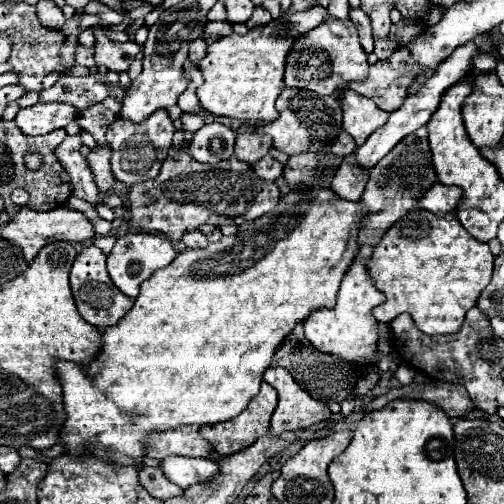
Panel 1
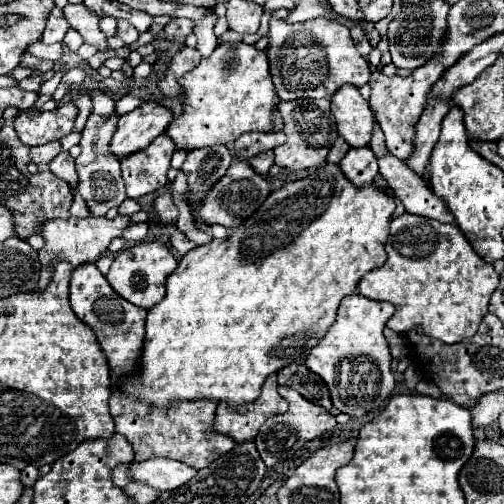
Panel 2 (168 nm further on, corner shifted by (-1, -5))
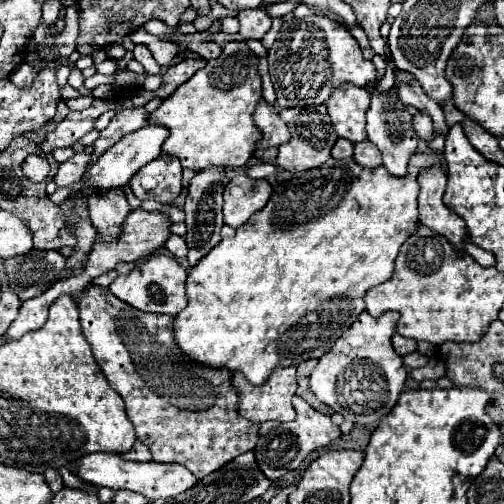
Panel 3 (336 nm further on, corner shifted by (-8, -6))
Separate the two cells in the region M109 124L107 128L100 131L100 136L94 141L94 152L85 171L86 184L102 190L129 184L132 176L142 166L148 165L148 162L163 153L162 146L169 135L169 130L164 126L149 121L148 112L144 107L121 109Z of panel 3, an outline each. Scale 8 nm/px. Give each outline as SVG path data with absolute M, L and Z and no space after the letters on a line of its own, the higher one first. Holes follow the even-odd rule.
M125 108L119 110L116 115L110 120L110 125L100 131L100 136L94 141L91 161L87 165L87 169L92 165L108 148L120 141L126 134L139 130L141 126L145 126L149 121L148 112L142 108Z
M147 121L145 126L141 126L139 130L126 134L120 141L108 148L104 154L98 158L98 161L91 168L85 171L86 184L94 186L102 190L110 187L121 187L130 183L130 180L140 168L148 165L148 162L158 158L162 154L162 146L168 138L169 130L160 124Z

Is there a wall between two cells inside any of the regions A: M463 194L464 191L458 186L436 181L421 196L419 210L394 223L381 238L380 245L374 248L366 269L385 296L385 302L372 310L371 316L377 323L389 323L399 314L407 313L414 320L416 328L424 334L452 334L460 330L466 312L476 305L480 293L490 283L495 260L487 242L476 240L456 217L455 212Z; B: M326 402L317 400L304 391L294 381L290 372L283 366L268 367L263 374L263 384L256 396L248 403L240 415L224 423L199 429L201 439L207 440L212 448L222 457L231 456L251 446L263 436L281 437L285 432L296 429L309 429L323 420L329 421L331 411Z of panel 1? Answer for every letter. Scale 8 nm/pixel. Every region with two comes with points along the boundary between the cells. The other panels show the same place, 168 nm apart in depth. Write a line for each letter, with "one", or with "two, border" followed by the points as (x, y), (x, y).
A: two, border (419, 209), (427, 209), (441, 216), (449, 212), (454, 213)
B: two, border (263, 383), (266, 382), (275, 391), (277, 397), (275, 408), (270, 417), (269, 435)

